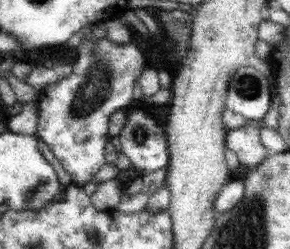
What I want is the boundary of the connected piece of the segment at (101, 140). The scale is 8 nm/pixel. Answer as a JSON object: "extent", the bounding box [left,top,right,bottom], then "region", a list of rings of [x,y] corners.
{"extent":[36,32,151,187],"region":[[[86,32],[84,40],[76,47],[77,58],[72,65],[72,73],[64,80],[47,86],[42,92],[36,94],[38,101],[37,111],[37,137],[48,146],[72,177],[72,183],[83,187],[90,182],[92,176],[106,164],[104,149],[110,141],[108,135],[108,116],[126,110],[132,104],[132,90],[144,70],[151,65],[142,48],[131,41],[124,44],[115,44],[108,37],[94,39],[92,34]]]}

